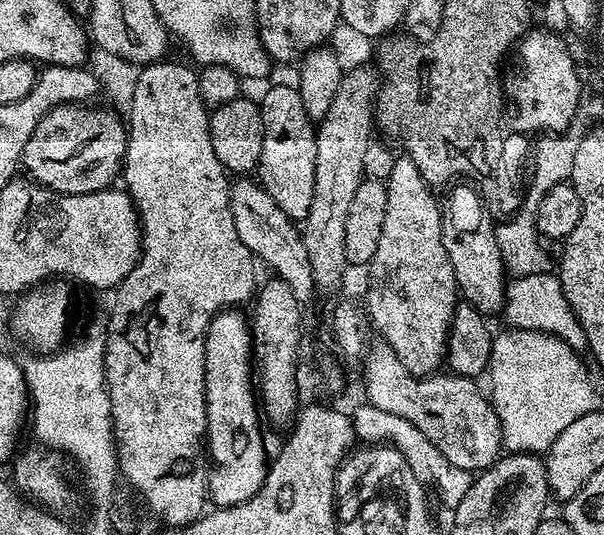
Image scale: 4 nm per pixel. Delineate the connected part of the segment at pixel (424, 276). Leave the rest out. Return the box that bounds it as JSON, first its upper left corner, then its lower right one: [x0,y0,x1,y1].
[365,156,459,376]

